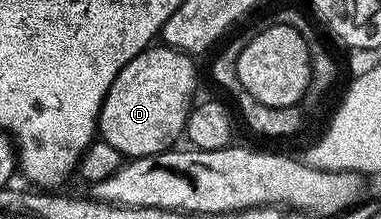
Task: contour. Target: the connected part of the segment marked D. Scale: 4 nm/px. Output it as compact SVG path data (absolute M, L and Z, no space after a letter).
M153 44L142 51L110 84L110 92L106 92L104 103L100 109L100 124L98 134L103 141L108 142L118 152L129 159L145 158L151 154L161 154L163 150L173 149L184 133L184 125L188 119L188 112L194 105L192 93L196 90L196 66L191 57L183 50L175 50L163 44Z

